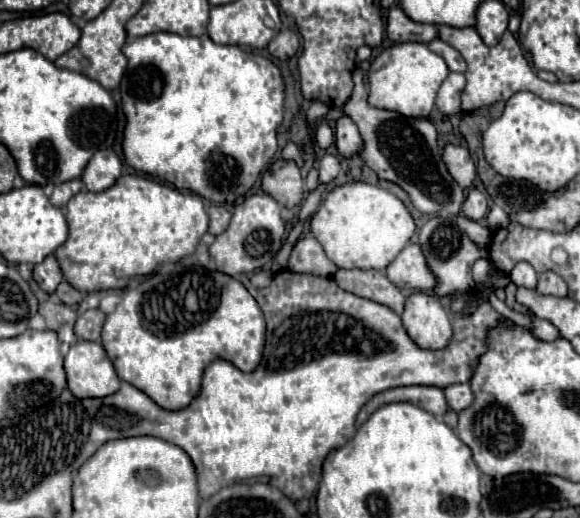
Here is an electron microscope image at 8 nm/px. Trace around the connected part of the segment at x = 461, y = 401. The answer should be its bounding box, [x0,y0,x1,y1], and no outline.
[443,383,473,411]

